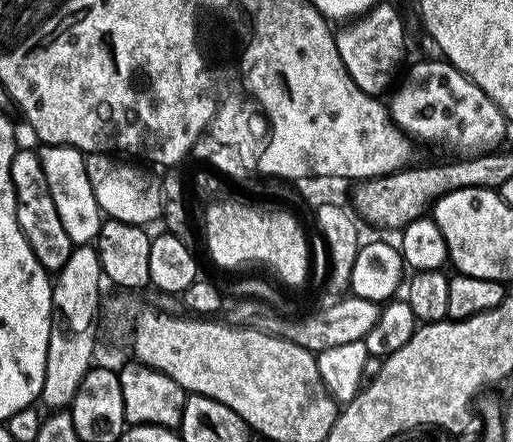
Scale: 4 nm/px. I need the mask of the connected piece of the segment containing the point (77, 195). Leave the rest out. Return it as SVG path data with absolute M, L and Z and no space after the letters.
M41 145L36 154L43 167L43 179L47 181L47 191L51 195L63 231L67 231L74 246L96 242L103 214L95 199L95 191L91 191L91 181L87 179L85 154L66 145Z

